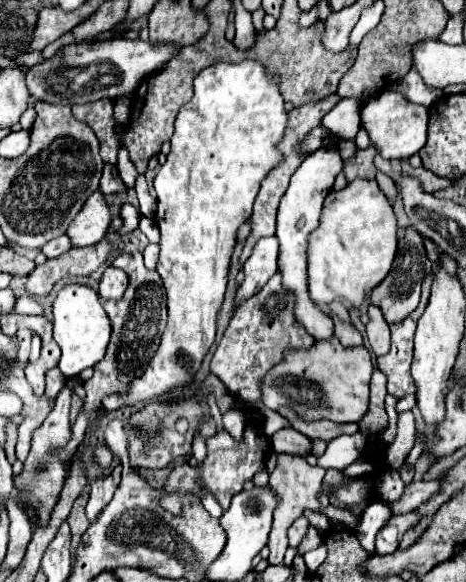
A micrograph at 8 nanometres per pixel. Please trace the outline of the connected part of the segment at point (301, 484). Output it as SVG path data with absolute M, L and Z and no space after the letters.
M277 455L277 463L275 463L275 469L271 473L271 487L273 491L279 495L279 507L273 515L273 529L269 533L269 557L267 557L267 563L269 565L277 565L283 561L283 555L287 551L287 529L291 527L291 523L303 515L305 509L313 509L313 511L321 511L321 503L317 501L317 493L321 491L321 481L323 481L323 475L325 475L325 469L317 469L317 467L311 467L305 457L299 457L299 455Z

